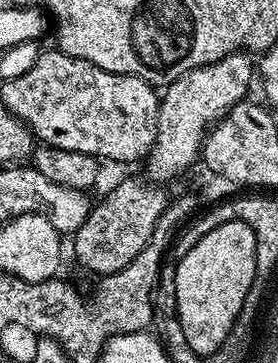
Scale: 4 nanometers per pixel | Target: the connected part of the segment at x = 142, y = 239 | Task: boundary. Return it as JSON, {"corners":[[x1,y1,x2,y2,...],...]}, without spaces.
{"corners":[[127,177,119,181,107,194,103,201,96,200,91,207,85,223,73,234,75,241,75,257,94,275,106,275,121,271,149,243,153,231,157,227,157,219,167,209,169,196,162,184,150,179]]}

